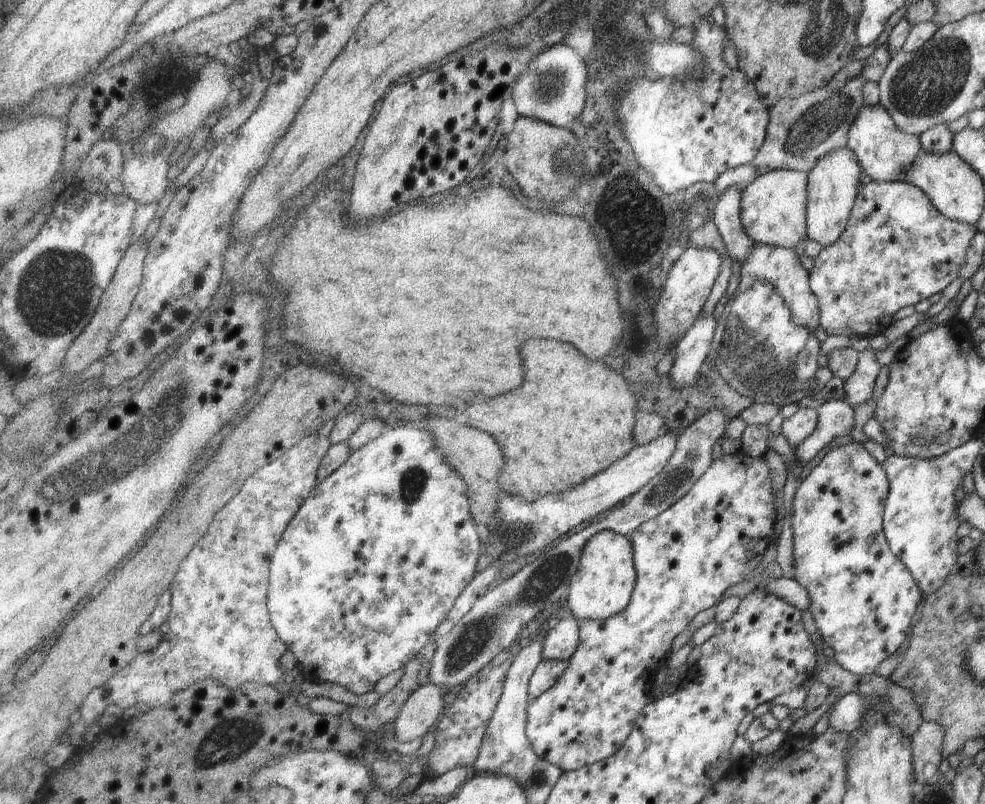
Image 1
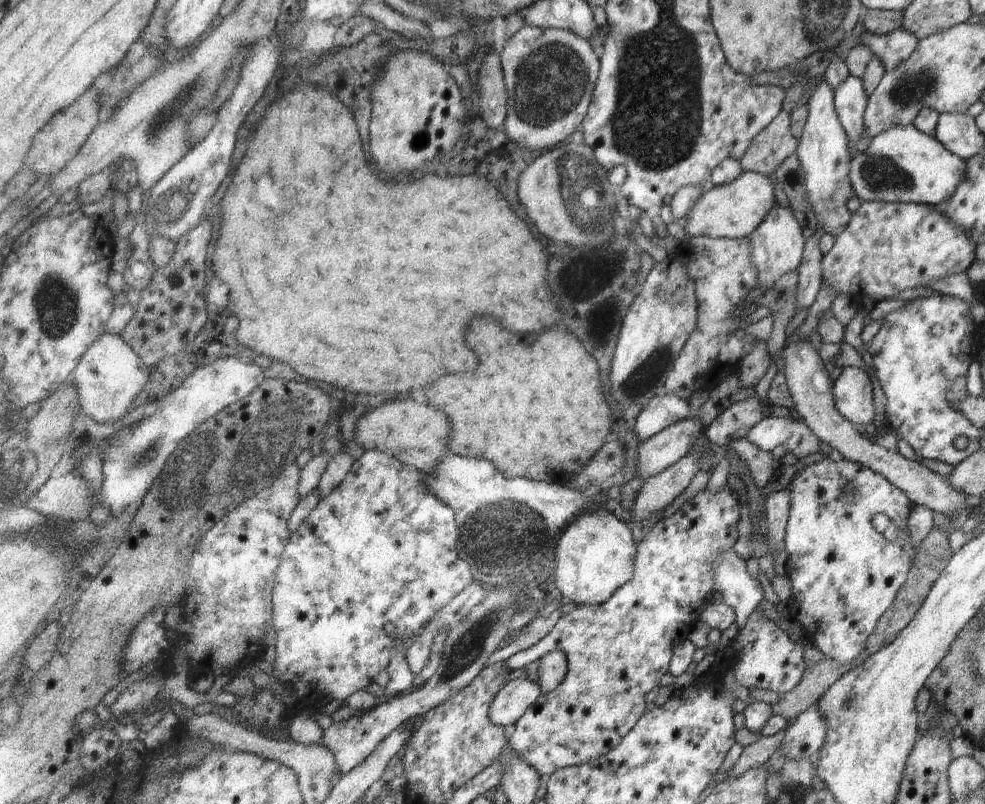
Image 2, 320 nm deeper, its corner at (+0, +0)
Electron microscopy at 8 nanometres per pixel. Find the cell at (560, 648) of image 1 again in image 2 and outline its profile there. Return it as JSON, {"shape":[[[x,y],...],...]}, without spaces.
{"shape":[[[562,651],[548,653],[541,658],[537,671],[543,696],[556,691],[568,674],[568,656]]]}

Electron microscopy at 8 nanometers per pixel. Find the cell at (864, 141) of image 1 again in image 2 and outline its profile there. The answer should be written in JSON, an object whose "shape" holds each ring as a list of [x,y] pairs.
{"shape":[[[849,75],[833,91],[836,115],[846,138],[856,144],[855,154],[866,149],[868,138],[864,136],[862,116],[867,97],[863,92],[861,79]]]}

